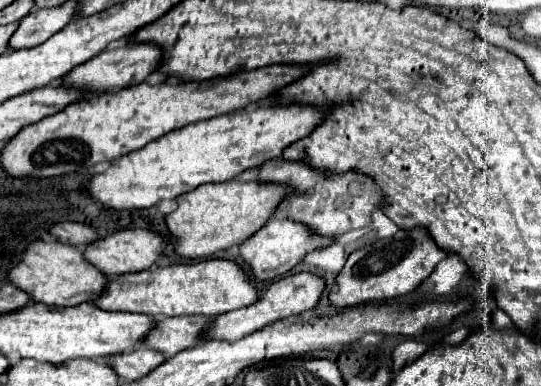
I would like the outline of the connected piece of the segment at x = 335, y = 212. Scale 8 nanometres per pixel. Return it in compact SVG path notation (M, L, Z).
M268 159L268 163L262 163L254 171L260 183L282 183L284 187L292 189L282 199L282 203L278 203L276 215L304 223L314 235L328 235L330 239L338 239L352 229L370 225L372 213L380 209L380 191L376 191L376 183L358 171L346 171L344 179L336 179L334 175L320 175L320 171L312 171L308 163L286 159Z

